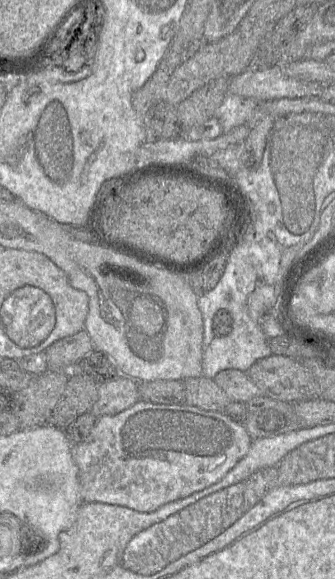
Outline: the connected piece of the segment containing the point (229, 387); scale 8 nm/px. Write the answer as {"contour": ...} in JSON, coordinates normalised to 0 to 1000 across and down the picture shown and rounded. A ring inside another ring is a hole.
{"contour":[[[672,637],[636,653],[690,693],[737,694],[776,682],[773,672],[734,642],[710,637]]]}

